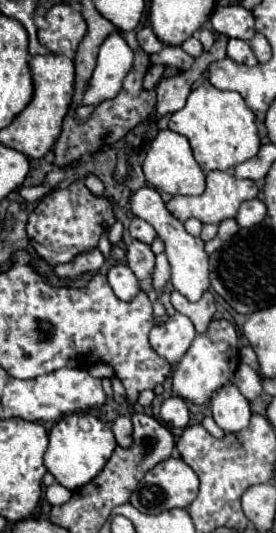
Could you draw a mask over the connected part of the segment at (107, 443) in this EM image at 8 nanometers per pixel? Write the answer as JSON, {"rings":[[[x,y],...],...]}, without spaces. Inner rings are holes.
{"rings":[[[73,413],[57,421],[51,429],[49,447],[45,451],[45,467],[57,479],[57,483],[75,491],[89,483],[101,471],[101,467],[111,457],[115,445],[117,441],[107,421],[101,421],[89,413]]]}

